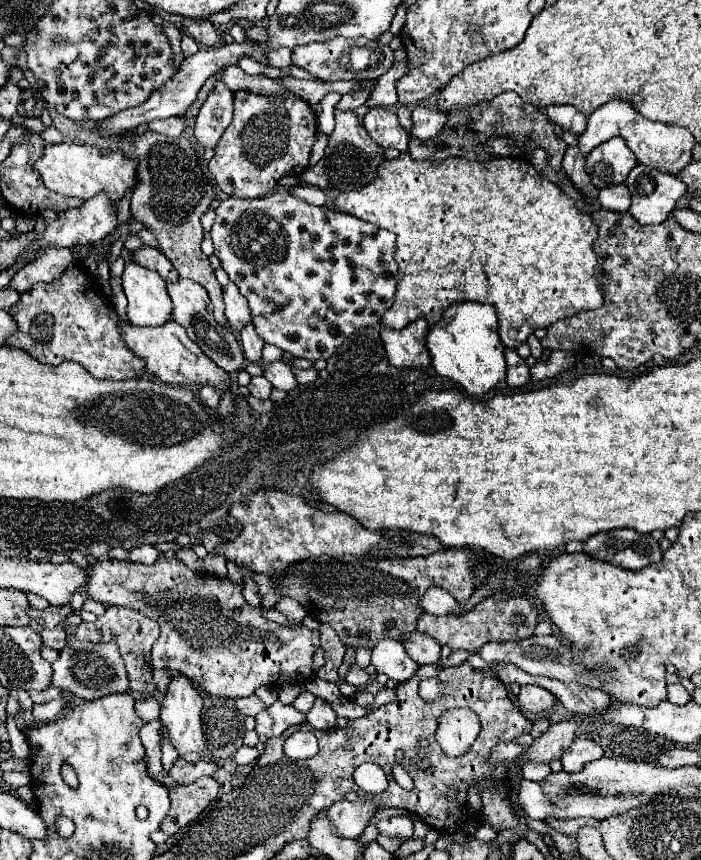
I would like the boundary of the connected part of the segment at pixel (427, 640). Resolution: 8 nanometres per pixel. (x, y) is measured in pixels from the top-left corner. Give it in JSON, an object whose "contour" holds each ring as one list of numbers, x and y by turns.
{"contour":[[413,632,405,642,403,642,407,654,419,664,437,664,441,660,441,646,437,644,437,640,433,640,431,636,425,636,421,632]]}

